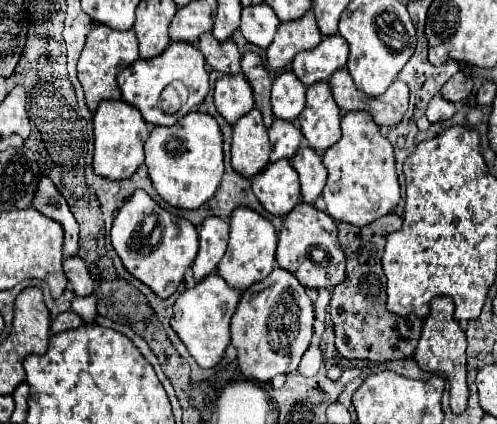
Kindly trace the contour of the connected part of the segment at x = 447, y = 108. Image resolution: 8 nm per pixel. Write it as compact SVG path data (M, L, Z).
M439 94L435 98L431 98L431 102L427 106L427 118L429 118L431 124L449 120L453 114L455 114L455 104L453 102L443 100Z

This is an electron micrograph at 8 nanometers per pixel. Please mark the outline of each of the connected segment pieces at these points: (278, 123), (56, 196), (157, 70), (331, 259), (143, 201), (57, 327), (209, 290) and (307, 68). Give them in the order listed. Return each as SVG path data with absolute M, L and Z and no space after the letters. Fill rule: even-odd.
M275 118L269 128L269 140L271 140L271 160L269 162L275 162L281 158L291 158L297 152L303 140L303 134L293 122Z
M41 178L35 200L33 200L33 208L37 208L39 212L43 212L47 218L53 218L55 222L59 222L65 230L65 248L63 254L65 256L77 256L79 254L79 246L77 246L77 238L79 238L79 224L73 218L65 198L59 194L59 190L53 186L53 182L49 178Z
M171 42L167 46L167 50L161 52L157 58L149 58L149 60L139 58L129 68L125 68L121 74L117 74L117 82L121 88L123 100L129 102L131 106L139 108L143 120L149 124L155 124L155 126L171 126L171 124L179 122L179 118L183 118L187 112L191 112L195 106L199 106L209 92L209 74L205 68L205 58L197 46L191 46L187 42ZM175 80L185 82L185 86L189 90L189 100L181 106L179 112L167 114L159 106L159 96Z
M299 202L285 218L277 242L277 264L293 272L305 288L333 288L345 278L345 254L337 242L335 220L313 204Z
M135 190L113 220L111 244L137 280L147 284L159 298L169 298L197 256L199 234L189 220L161 208L145 190Z
M69 310L69 312L59 314L59 316L51 322L51 334L59 334L59 332L65 332L65 330L75 330L75 328L79 328L81 324L83 324L81 318L79 318L73 310Z
M209 274L193 288L187 288L179 294L173 306L175 314L171 318L171 328L177 332L177 336L201 368L211 368L223 358L223 352L229 344L229 320L237 308L239 298L241 294L235 288L227 286L227 282L219 274Z
M339 34L323 36L323 40L313 50L299 52L293 58L291 70L305 86L309 86L313 82L329 80L329 76L335 70L345 66L347 58L349 58L347 40L343 40Z

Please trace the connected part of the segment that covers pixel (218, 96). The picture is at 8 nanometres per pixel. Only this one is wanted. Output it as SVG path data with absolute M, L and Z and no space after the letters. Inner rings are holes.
M241 72L225 74L215 82L215 106L229 124L235 124L255 106L251 84L247 82L247 78L243 78Z

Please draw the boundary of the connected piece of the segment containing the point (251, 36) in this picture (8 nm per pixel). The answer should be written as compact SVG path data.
M265 2L243 8L241 32L247 42L251 42L259 48L267 48L273 42L273 36L275 36L279 24L281 24L279 18L271 10L271 6L267 6Z

